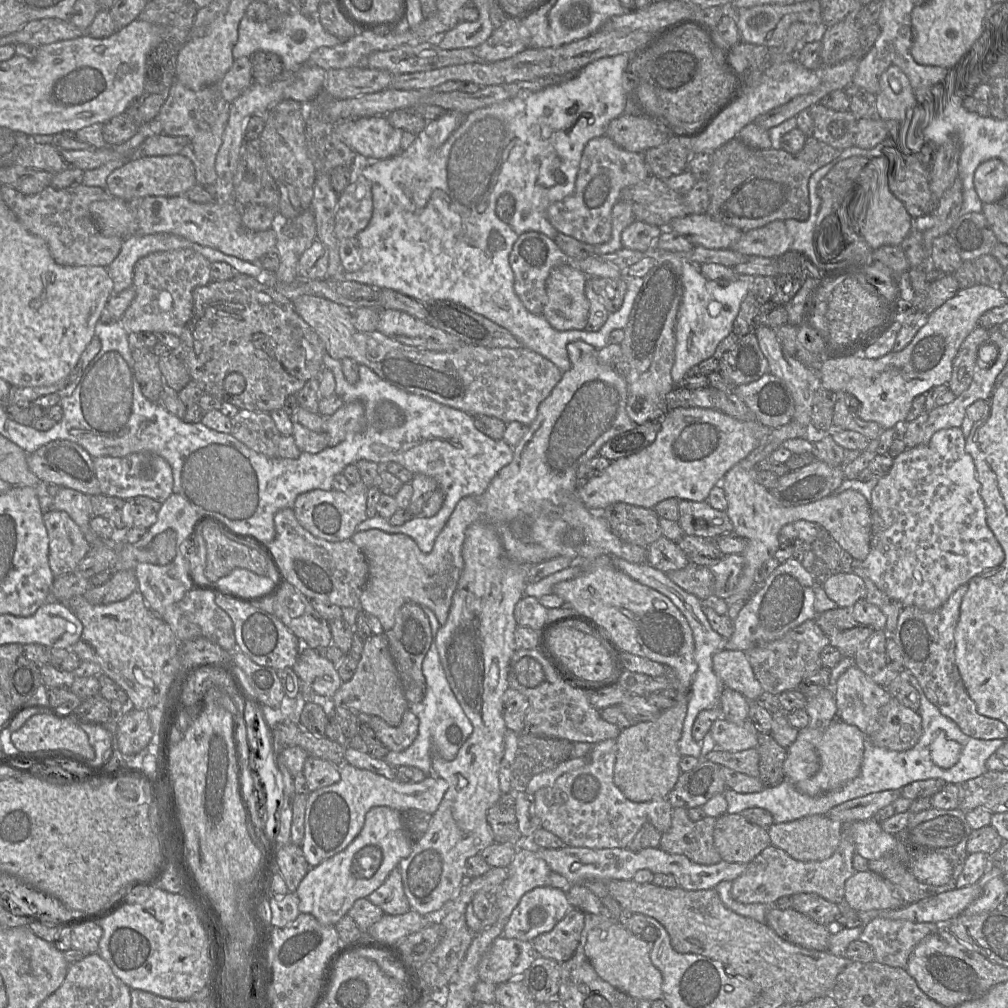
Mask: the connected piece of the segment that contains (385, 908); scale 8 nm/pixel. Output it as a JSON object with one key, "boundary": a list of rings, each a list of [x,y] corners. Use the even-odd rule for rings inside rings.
{"boundary":[[[398,867],[394,868],[385,882],[367,898],[387,915],[401,915],[411,910]]]}

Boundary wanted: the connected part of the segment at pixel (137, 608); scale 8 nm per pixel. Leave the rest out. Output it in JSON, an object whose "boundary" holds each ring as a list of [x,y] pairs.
{"boundary":[[[137,590],[127,598],[106,604],[90,604],[83,595],[64,604],[83,624],[82,634],[70,648],[81,661],[97,663],[102,673],[115,681],[137,710],[164,703],[168,690],[180,671],[180,643],[171,627],[153,612]]]}

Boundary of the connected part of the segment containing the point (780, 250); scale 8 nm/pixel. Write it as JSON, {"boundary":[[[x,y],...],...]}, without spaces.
{"boundary":[[[774,221],[763,227],[743,232],[730,248],[748,257],[778,258],[791,250],[792,238],[784,221]]]}

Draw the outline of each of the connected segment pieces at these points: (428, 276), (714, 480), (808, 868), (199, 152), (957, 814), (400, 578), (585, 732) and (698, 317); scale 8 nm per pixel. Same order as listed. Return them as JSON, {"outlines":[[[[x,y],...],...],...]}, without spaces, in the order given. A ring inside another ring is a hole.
{"outlines":[[[[628,54],[598,59],[581,68],[573,79],[565,83],[549,86],[538,92],[521,93],[514,98],[474,110],[464,117],[457,129],[439,148],[431,147],[430,137],[422,131],[410,147],[394,157],[377,161],[359,159],[358,173],[362,174],[371,184],[373,212],[366,228],[356,235],[362,247],[363,265],[360,270],[346,272],[343,280],[363,283],[381,289],[391,289],[422,303],[450,300],[461,304],[507,329],[520,342],[522,347],[542,355],[556,365],[562,373],[568,371],[571,367],[566,349],[568,343],[580,340],[597,350],[606,346],[608,336],[612,330],[625,328],[634,299],[642,285],[642,278],[625,278],[627,290],[621,307],[617,311],[608,314],[606,321],[599,330],[595,332],[587,332],[585,330],[558,331],[552,328],[542,315],[530,313],[516,295],[514,291],[514,274],[509,264],[509,255],[518,236],[525,232],[540,232],[553,240],[557,236],[558,231],[547,218],[547,209],[552,203],[560,201],[573,193],[580,160],[586,144],[593,138],[605,135],[609,123],[624,113],[627,99],[622,88],[621,78],[627,59]]],[[[675,408],[668,410],[661,420],[661,430],[652,445],[628,457],[612,461],[598,476],[586,480],[578,488],[579,498],[590,511],[599,513],[615,503],[626,503],[654,509],[668,498],[707,501],[711,489],[718,485],[725,474],[755,450],[769,433],[770,428],[758,421],[740,421],[718,409]]],[[[842,824],[841,840],[837,850],[831,857],[822,861],[799,861],[774,845],[768,846],[748,863],[742,875],[733,881],[731,896],[743,904],[773,905],[783,896],[814,893],[836,904],[843,902],[845,883],[855,873],[853,857],[856,850],[851,834],[851,824]]],[[[174,81],[168,98],[161,107],[157,119],[162,126],[162,134],[170,137],[186,137],[188,144],[180,152],[194,165],[196,183],[213,185],[216,183],[216,156],[223,141],[223,134],[229,119],[228,103],[218,85],[193,91],[178,81]]],[[[931,807],[912,814],[907,826],[895,835],[897,838],[895,850],[890,855],[878,860],[869,860],[868,871],[875,872],[889,881],[905,904],[915,903],[953,890],[956,888],[957,879],[968,856],[966,846],[971,832],[972,829],[967,823],[965,812],[959,808],[944,810]],[[931,853],[942,854],[951,862],[953,873],[948,883],[943,885],[926,884],[919,881],[913,874],[913,863]]],[[[467,496],[462,498],[437,536],[432,551],[427,554],[423,553],[416,542],[405,534],[385,533],[379,529],[355,532],[351,540],[363,552],[369,567],[368,580],[360,596],[361,610],[376,616],[381,622],[384,631],[388,631],[394,626],[396,612],[405,603],[414,602],[431,609],[436,615],[439,624],[444,625],[448,619],[452,597],[464,567],[462,546],[466,529],[469,525],[481,519],[483,517],[480,514],[477,497]]],[[[535,649],[516,650],[508,668],[509,688],[515,689],[525,695],[529,700],[529,708],[525,716],[525,732],[537,737],[564,739],[572,743],[598,743],[608,739],[616,739],[621,730],[616,725],[602,719],[600,711],[594,708],[589,700],[588,693],[574,689],[561,681],[554,673],[548,661]]],[[[684,259],[683,261],[682,283],[684,292],[675,326],[675,360],[671,369],[671,376],[675,385],[676,383],[682,381],[682,379],[687,375],[687,372],[693,366],[703,360],[713,357],[718,344],[732,332],[733,323],[740,310],[740,305],[745,296],[749,293],[748,278],[738,277],[728,284],[720,284],[715,281],[706,279],[700,272],[700,265],[694,264],[688,259]],[[712,301],[719,302],[722,306],[722,310],[715,317],[711,316],[707,309],[709,303],[711,303]]]]}

